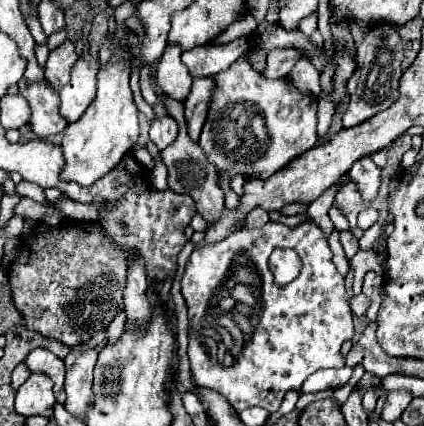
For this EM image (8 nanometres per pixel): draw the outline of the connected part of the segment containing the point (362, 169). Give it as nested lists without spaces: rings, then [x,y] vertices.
[[[371,158],[357,160],[349,174],[353,176],[353,182],[359,186],[365,202],[369,202],[377,196],[379,186],[381,186],[381,170],[373,164]]]

